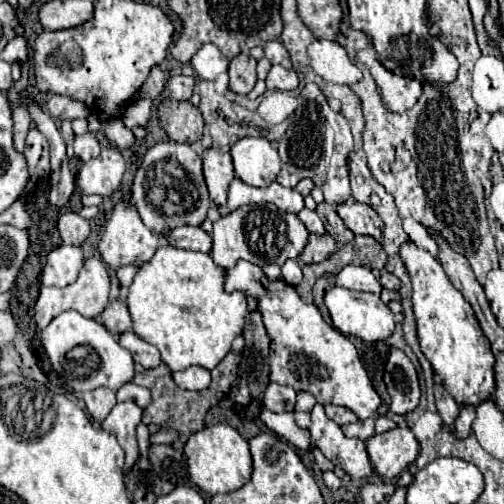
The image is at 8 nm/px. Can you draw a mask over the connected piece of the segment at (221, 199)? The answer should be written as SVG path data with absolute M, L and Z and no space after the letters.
M210 148L202 152L204 176L210 190L210 200L214 204L226 204L228 186L234 180L234 166L228 152L220 152L218 148Z

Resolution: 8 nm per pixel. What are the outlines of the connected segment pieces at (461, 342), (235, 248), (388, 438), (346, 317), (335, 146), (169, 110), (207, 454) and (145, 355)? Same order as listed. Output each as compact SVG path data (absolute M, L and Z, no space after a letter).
M406 242L400 250L400 256L414 286L412 302L418 326L418 342L434 372L440 376L440 382L458 402L458 406L478 406L484 400L490 400L496 392L496 360L470 302L464 300L464 296L452 286L444 268L428 250L418 248L414 242Z
M246 204L214 222L214 246L210 254L212 260L226 270L234 268L238 260L248 260L256 266L282 266L288 258L298 258L302 254L308 242L308 234L308 228L296 214L280 212L274 204Z
M408 426L392 428L384 434L374 434L366 440L368 458L376 474L384 478L396 478L418 456L418 440Z
M334 286L326 296L324 302L330 310L330 316L334 318L334 326L342 332L342 334L350 334L350 336L358 336L366 342L378 342L378 340L386 340L396 326L394 314L392 310L380 300L378 294L372 292L358 292L358 290L348 290L348 288L340 288Z
M306 84L298 94L298 108L294 112L292 124L288 126L284 138L278 142L282 170L276 182L294 188L302 178L310 178L324 192L326 202L338 206L350 198L348 156L352 150L354 140L346 118L328 106L326 96L316 84Z
M164 100L158 106L160 124L174 142L194 144L204 134L204 118L200 110L190 102Z
M228 424L206 426L204 430L192 434L184 446L184 454L188 456L190 480L210 496L234 492L242 488L252 476L252 456L248 442Z
M128 330L128 332L124 332L124 334L120 336L120 344L122 344L124 348L128 348L128 350L132 352L134 360L136 360L138 364L142 364L144 368L156 368L156 366L162 362L158 348L152 346L152 344L148 344L148 342L144 342L144 340L142 340L140 336L136 336L132 330Z

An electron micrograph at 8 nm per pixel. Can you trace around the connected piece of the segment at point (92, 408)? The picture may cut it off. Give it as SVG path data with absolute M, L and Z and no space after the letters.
M96 388L96 390L84 392L82 398L86 402L88 414L96 422L102 422L110 414L110 410L116 406L116 394L110 388Z

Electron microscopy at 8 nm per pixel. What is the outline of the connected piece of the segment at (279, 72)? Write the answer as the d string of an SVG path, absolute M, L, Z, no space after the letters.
M272 66L268 78L266 78L266 86L268 90L296 90L300 84L298 74L294 70L286 70L282 66Z

